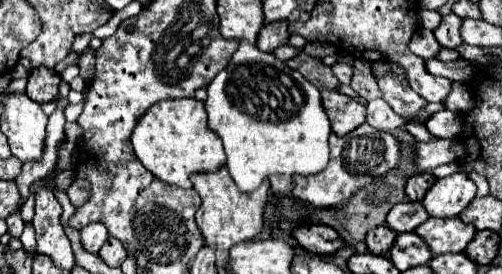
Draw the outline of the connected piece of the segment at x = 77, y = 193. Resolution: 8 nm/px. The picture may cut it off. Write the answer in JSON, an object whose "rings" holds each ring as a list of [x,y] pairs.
{"rings":[[[74,181],[68,187],[68,197],[72,201],[72,205],[82,205],[82,201],[86,201],[86,197],[90,195],[90,185],[86,185],[84,181]]]}

